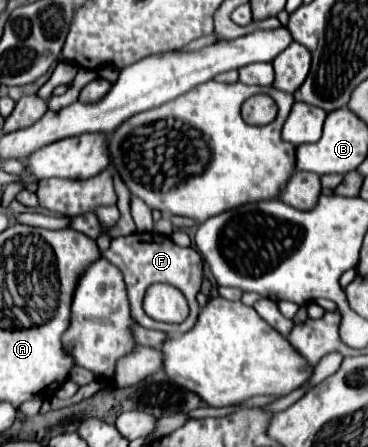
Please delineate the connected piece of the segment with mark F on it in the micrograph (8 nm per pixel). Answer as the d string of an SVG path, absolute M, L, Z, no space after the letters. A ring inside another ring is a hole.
M144 232L144 234L130 234L130 236L122 236L122 238L114 238L110 248L102 254L106 260L110 260L122 274L124 274L124 282L128 288L128 298L130 298L130 308L132 308L132 316L136 318L136 322L144 328L152 328L152 330L162 330L170 336L174 334L184 334L186 330L190 330L194 326L194 322L198 320L200 314L200 306L196 302L196 294L200 292L202 286L202 276L204 276L204 260L202 256L194 250L194 248L182 248L176 246L168 236L160 236L154 232ZM152 282L170 282L172 286L176 286L188 300L190 304L190 316L188 320L184 320L182 324L162 324L158 320L152 320L144 310L142 310L142 298L146 288Z

